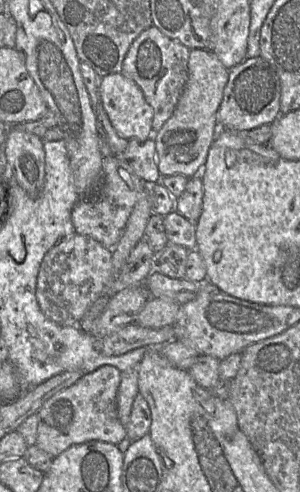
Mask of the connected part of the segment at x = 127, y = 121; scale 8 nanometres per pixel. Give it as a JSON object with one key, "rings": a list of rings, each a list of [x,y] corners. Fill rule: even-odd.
{"rings":[[[122,72],[107,74],[101,78],[100,95],[108,118],[121,137],[146,140],[153,135],[153,108],[132,79]]]}

